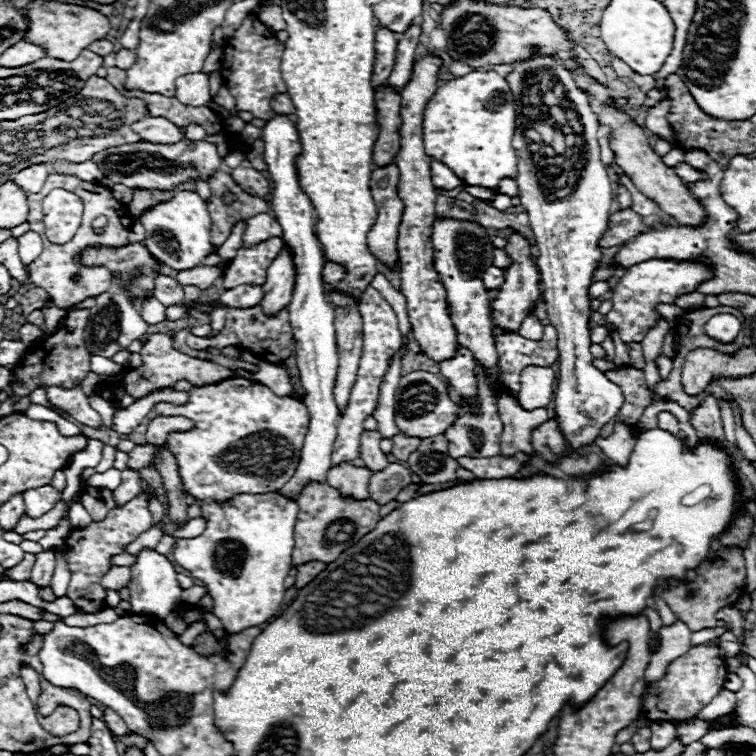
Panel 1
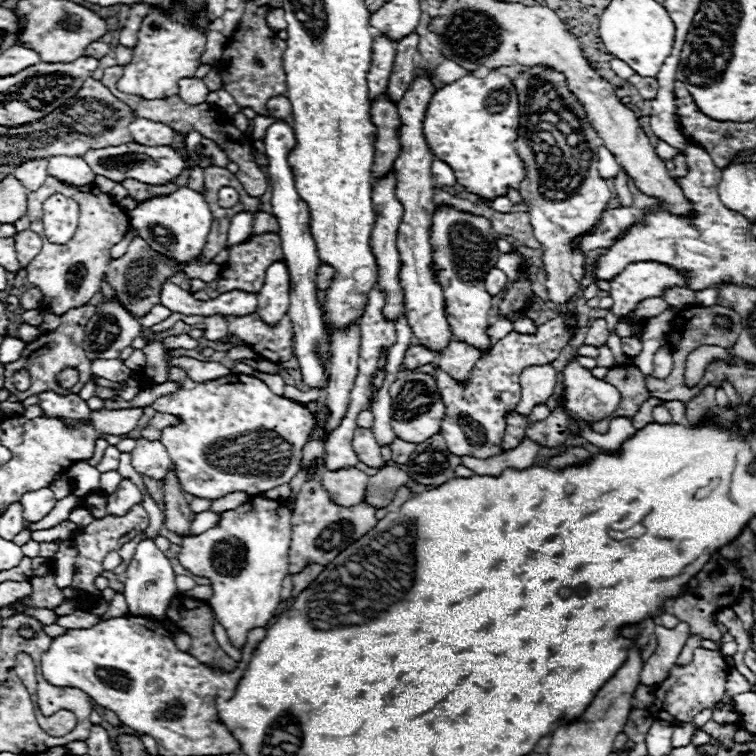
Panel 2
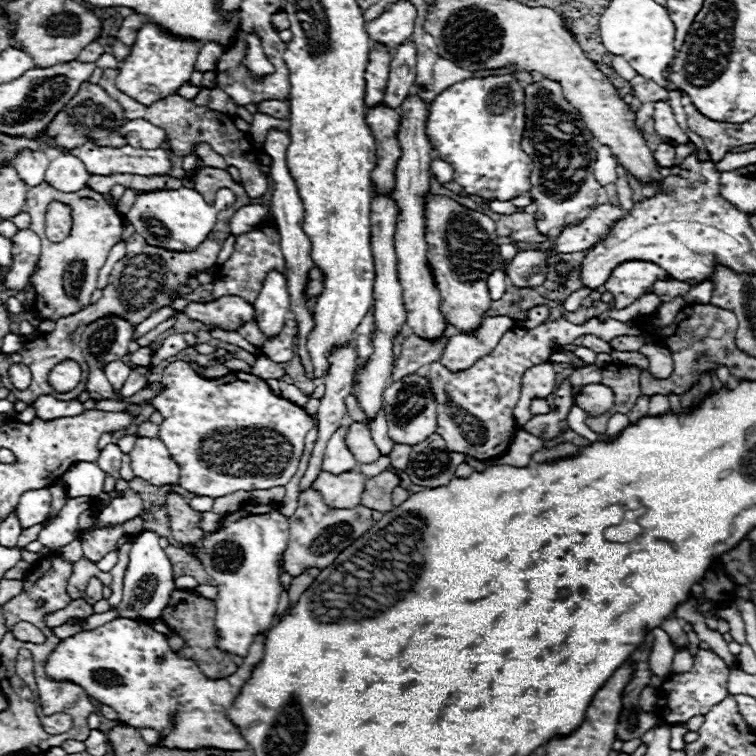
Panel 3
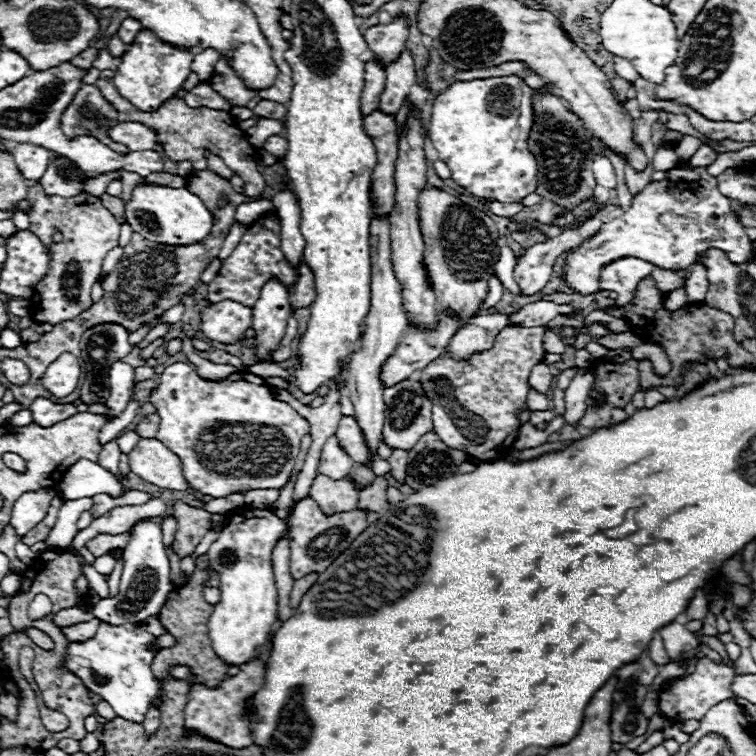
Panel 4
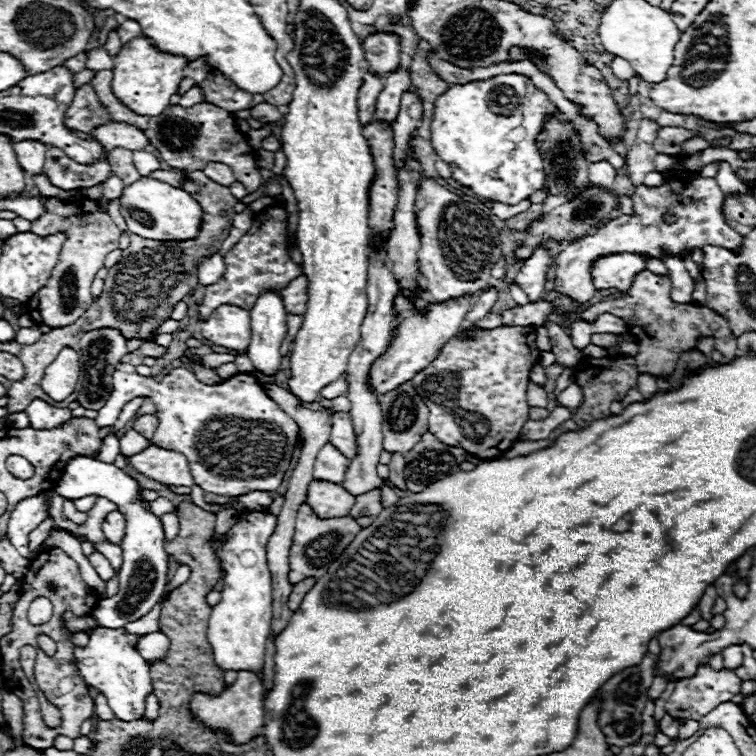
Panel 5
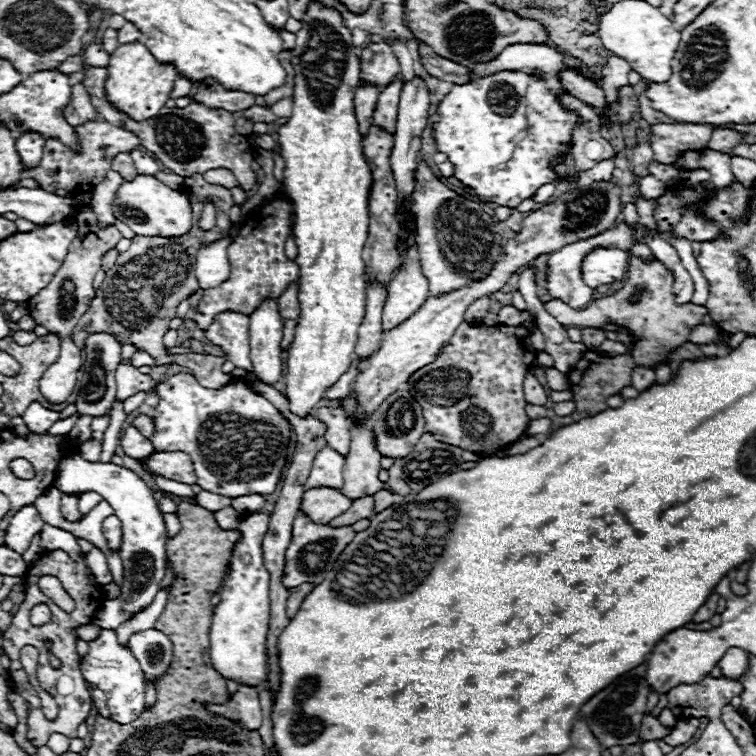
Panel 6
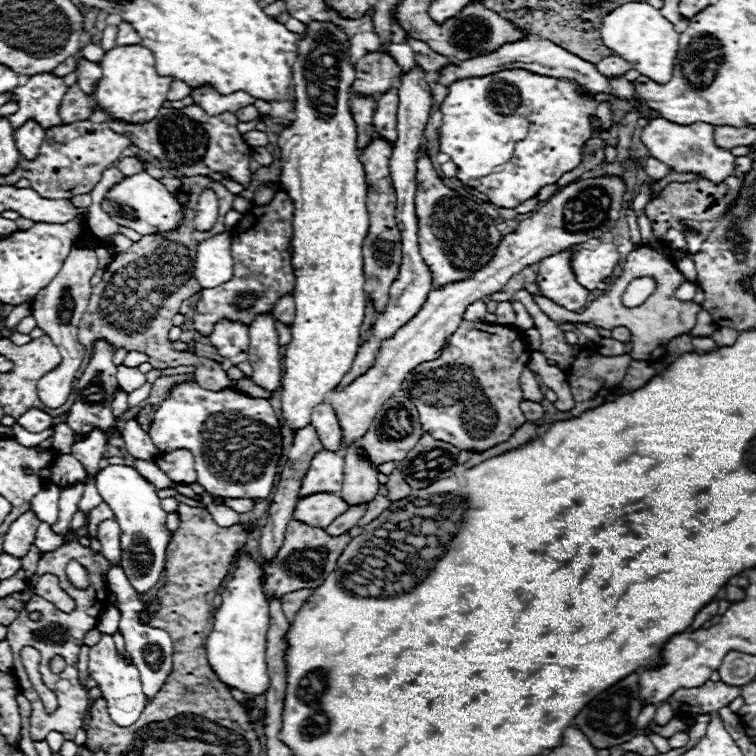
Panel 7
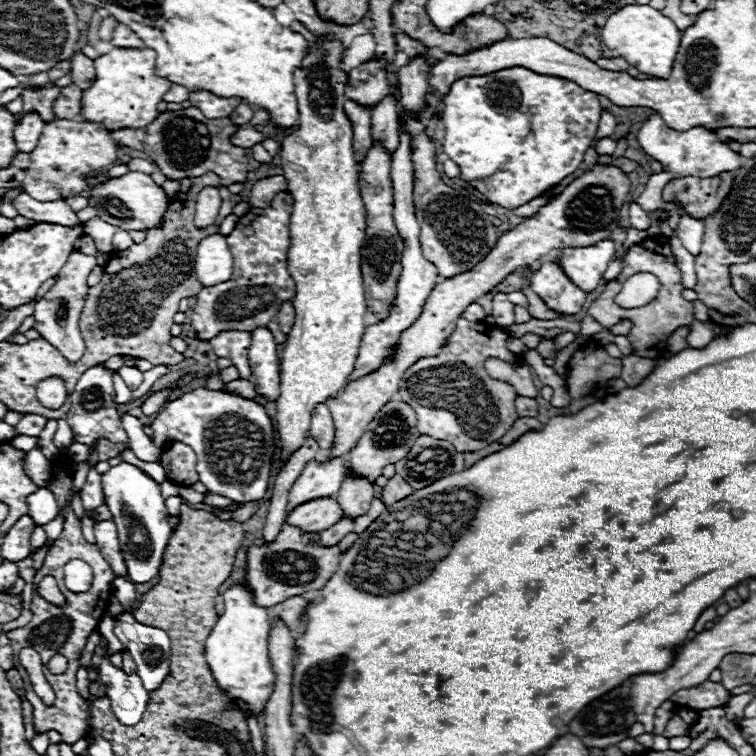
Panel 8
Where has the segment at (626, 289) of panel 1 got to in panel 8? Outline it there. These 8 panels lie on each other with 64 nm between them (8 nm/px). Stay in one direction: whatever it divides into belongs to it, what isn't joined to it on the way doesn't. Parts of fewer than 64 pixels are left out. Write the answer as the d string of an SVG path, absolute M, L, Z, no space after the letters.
M602 240L596 246L566 248L560 252L558 260L562 262L564 272L576 286L580 286L584 292L592 292L600 284L606 266L614 260L614 256L616 256L614 242Z

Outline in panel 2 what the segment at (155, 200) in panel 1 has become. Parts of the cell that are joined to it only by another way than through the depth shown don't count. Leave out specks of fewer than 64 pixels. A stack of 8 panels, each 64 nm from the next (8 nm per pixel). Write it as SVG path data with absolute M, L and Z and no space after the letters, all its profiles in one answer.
M124 180L122 186L130 192L130 196L134 198L136 204L148 200L148 198L154 198L154 196L160 196L160 194L172 194L178 190L176 184L164 184L164 186L148 186L148 184L142 184L138 180Z

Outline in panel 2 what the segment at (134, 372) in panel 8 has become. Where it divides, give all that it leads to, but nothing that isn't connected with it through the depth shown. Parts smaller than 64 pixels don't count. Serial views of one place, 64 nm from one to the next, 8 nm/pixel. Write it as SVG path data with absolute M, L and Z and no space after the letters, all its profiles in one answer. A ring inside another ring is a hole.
M92 360L92 374L112 380L112 382L122 382L128 376L128 368L120 360ZM174 368L170 380L182 382L182 390L158 398L152 408L184 420L184 424L162 432L162 444L176 466L184 492L208 500L232 492L262 494L290 482L300 472L302 448L314 426L312 412L306 406L272 394L262 380L246 374L230 374L200 384ZM240 436L246 436L246 440L238 440Z

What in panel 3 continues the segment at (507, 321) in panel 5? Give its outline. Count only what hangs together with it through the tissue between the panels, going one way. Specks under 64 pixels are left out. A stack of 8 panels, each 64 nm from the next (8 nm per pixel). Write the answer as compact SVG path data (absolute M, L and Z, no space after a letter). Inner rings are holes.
M580 288L580 290L572 293L564 302L564 307L567 311L575 311L586 296L590 296L594 290L592 288ZM536 306L528 312L528 318L524 322L526 322L528 328L532 328L532 326L538 326L546 316L548 316L548 308L546 306Z

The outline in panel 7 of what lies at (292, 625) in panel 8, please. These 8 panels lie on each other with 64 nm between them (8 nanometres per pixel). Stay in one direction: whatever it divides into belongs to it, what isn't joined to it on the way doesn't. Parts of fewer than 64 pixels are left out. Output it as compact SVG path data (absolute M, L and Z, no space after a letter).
M296 590L296 592L284 596L282 610L284 610L284 616L288 618L288 622L294 620L294 616L298 614L298 610L302 608L302 604L308 600L310 594L312 594L312 590Z

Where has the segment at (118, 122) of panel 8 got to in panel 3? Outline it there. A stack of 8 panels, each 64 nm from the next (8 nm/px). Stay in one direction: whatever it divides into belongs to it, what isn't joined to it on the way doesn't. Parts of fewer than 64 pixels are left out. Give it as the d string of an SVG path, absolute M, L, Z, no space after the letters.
M144 22L144 26L138 30L138 38L134 46L130 48L130 56L120 66L116 86L120 92L128 94L130 98L146 106L170 94L176 94L178 88L186 80L190 80L200 48L202 48L202 42L188 40L188 38L172 38L170 34L164 34L160 26L152 22Z

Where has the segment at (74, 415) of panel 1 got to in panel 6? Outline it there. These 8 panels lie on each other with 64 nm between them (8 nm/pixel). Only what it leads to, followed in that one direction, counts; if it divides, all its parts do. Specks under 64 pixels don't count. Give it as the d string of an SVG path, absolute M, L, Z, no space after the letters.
M32 402L22 418L24 418L24 422L26 422L30 432L46 432L54 422L60 420L60 412L48 410L42 404Z

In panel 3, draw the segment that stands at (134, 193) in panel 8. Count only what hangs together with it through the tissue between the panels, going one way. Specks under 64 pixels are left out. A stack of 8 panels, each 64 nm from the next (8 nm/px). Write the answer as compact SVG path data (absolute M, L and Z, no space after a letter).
M182 186L178 190L158 190L158 192L138 194L134 206L124 216L126 222L130 222L142 238L146 238L148 244L174 252L190 252L196 250L212 232L216 213L231 207L235 200L236 196L230 189L222 188L216 194L215 203L210 206L206 204L200 192Z

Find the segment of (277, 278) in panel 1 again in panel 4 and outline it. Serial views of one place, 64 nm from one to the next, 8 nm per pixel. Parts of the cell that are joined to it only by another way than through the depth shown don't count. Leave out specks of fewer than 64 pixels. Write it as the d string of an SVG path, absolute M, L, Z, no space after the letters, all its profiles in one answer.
M270 278L270 282L262 286L262 294L252 306L252 328L256 330L254 346L256 346L256 356L260 360L272 360L270 350L282 340L284 330L286 330L286 320L290 318L290 314L292 314L292 306L288 300L288 286L284 286L276 278Z

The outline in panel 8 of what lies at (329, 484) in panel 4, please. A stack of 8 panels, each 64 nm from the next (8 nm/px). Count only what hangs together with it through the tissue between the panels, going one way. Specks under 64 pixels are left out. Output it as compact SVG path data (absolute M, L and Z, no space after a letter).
M316 498L312 502L304 502L290 512L286 524L300 526L308 532L322 532L336 524L342 516L342 508L334 498Z

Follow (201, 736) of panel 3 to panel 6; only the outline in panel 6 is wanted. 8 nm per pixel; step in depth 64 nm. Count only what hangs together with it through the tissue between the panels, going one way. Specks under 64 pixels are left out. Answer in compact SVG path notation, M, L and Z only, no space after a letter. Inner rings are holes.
M102 630L96 640L90 642L88 654L80 662L80 670L84 680L94 684L106 694L108 708L112 712L112 720L120 724L130 724L136 720L144 710L144 688L146 688L146 674L140 668L140 662L134 658L132 650L126 644L120 644L116 638L116 630ZM238 684L238 692L230 694L230 700L224 704L206 704L206 710L212 716L232 718L246 730L258 730L262 726L262 708L258 702L258 690L254 686Z

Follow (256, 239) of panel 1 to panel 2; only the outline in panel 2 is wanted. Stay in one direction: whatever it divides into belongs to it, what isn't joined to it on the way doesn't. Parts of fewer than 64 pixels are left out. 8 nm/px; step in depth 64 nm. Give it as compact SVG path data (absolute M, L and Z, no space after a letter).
M258 212L256 218L254 218L254 224L252 224L252 234L264 234L264 232L276 232L278 234L278 222L272 214L266 214L266 212Z

